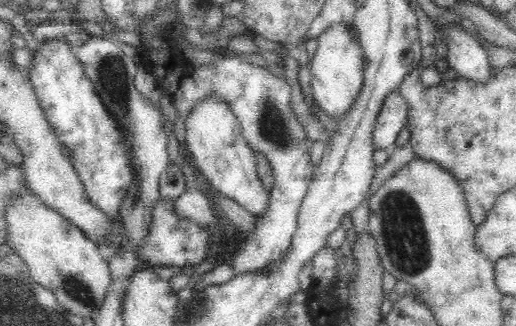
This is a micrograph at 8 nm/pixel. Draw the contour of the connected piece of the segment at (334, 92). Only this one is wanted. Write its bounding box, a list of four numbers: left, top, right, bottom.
[308,23,365,123]

